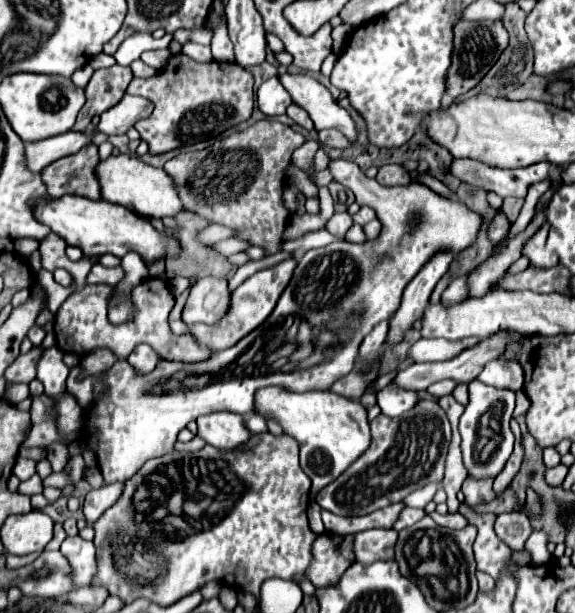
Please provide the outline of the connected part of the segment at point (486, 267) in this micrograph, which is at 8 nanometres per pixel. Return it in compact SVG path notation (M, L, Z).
M546 208L528 224L528 228L518 234L500 254L496 256L490 256L488 260L484 260L476 270L474 274L470 276L470 296L484 296L488 292L488 288L492 286L492 282L496 278L500 278L508 266L512 262L516 262L520 258L520 250L522 250L522 244L546 222Z

